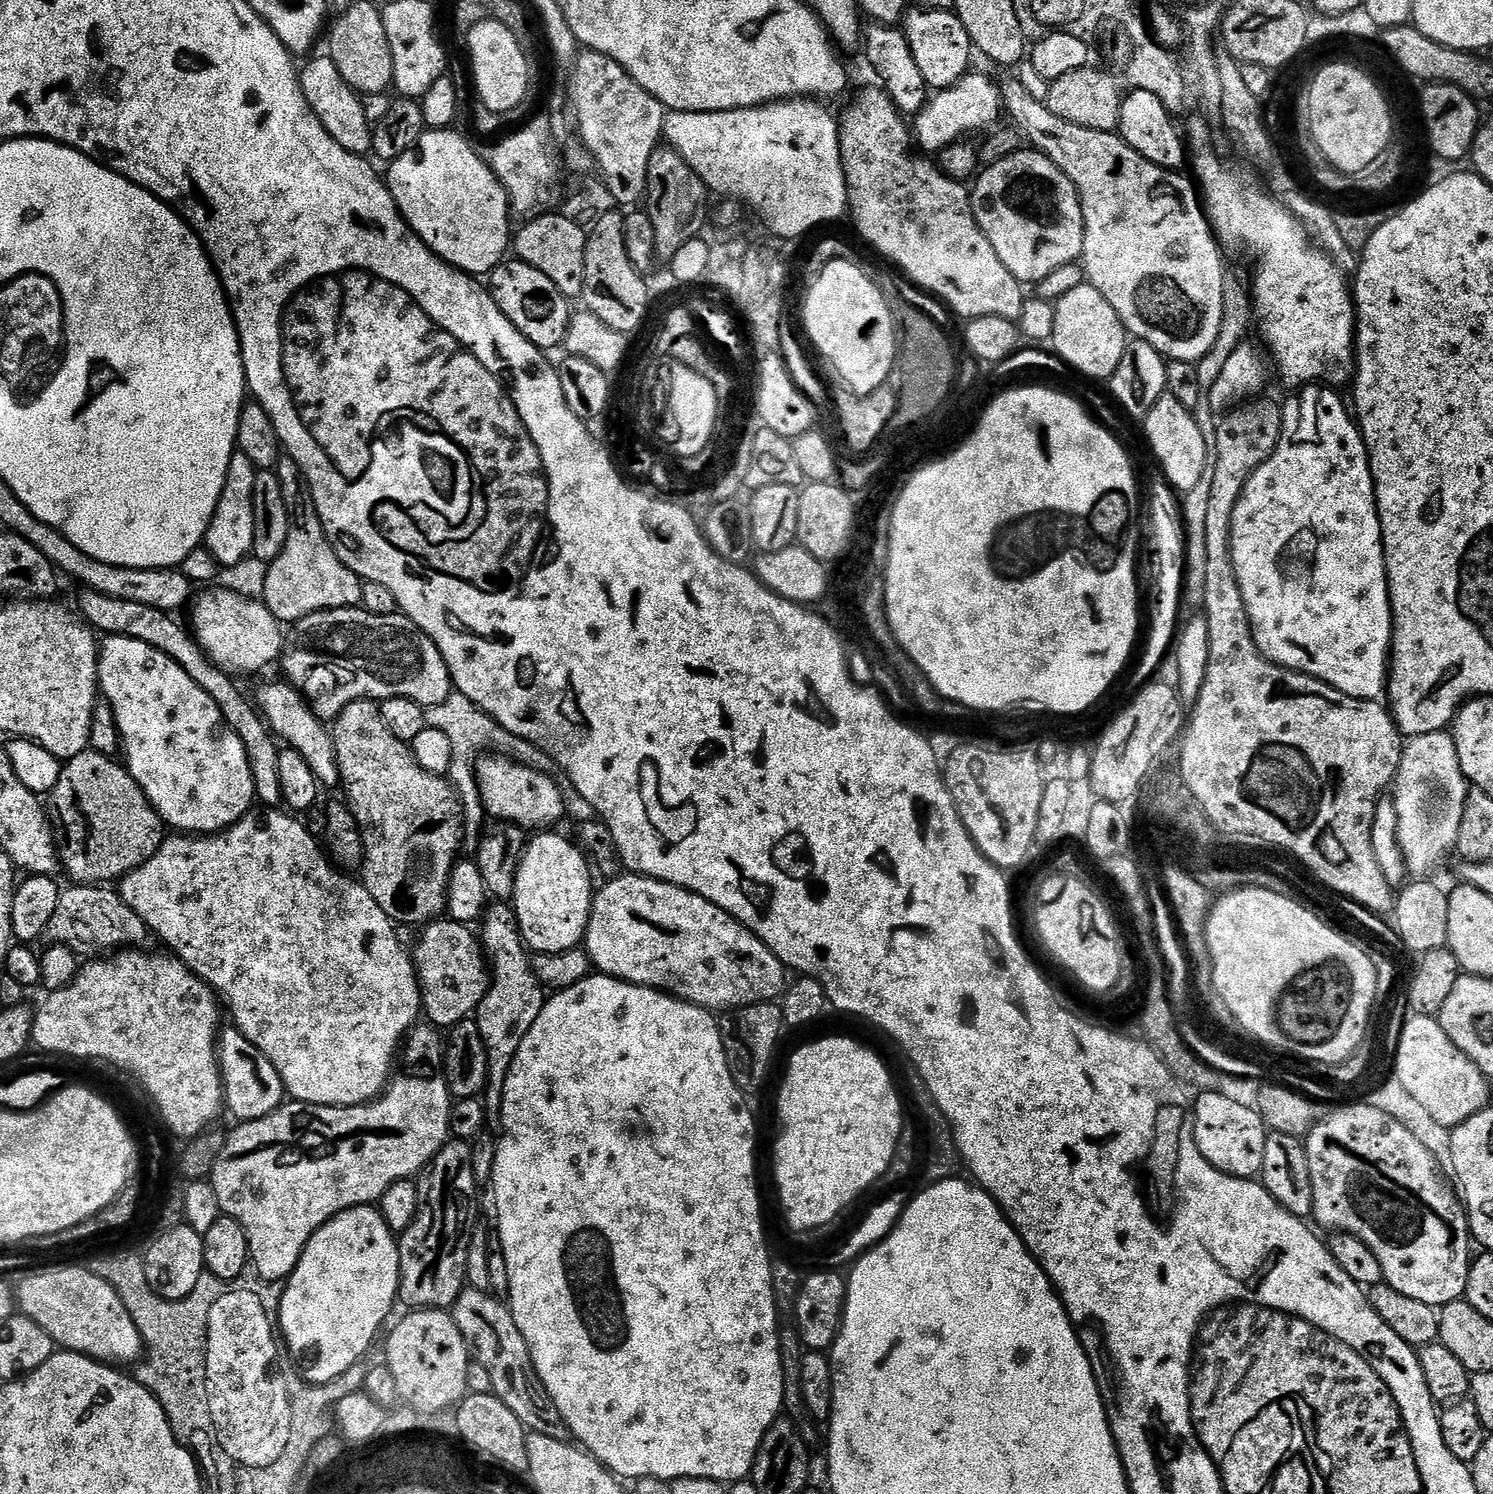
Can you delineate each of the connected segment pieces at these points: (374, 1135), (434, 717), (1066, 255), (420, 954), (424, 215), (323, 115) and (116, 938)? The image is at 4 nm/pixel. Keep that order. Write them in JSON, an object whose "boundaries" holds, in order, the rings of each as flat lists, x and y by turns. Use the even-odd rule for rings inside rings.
{"boundaries":[[[424,1022,417,1023,413,1027,402,1044,403,1055,408,1055,409,1064,405,1066,404,1072,397,1071,389,1079,382,1095,373,1100,371,1104,359,1104,358,1106,350,1106,349,1108,335,1108,334,1106,285,1102,280,1105,278,1110,274,1110,266,1118,258,1118,257,1120,241,1123,239,1126,236,1126,240,1128,233,1130,232,1136,230,1132,222,1154,212,1171,210,1183,214,1186,214,1194,218,1194,218,1206,220,1207,221,1213,234,1218,234,1222,238,1222,238,1226,242,1226,242,1230,246,1230,248,1255,251,1263,256,1266,257,1274,259,1274,261,1280,267,1282,276,1280,287,1281,293,1270,298,1266,298,1262,302,1258,302,1254,306,1250,310,1238,324,1223,328,1220,333,1220,339,1212,344,1212,347,1208,375,1205,380,1197,386,1194,386,1190,390,1190,390,1186,394,1186,394,1182,413,1179,417,1174,423,1172,425,1166,448,1143,452,1130,452,1106,454,1097,450,1089,448,1089,446,1074,444,1073,445,1041,442,1039,442,1036,440,1040,439,1035,441,1036,441,1033,435,1027,429,1026]],[[454,690,444,702,430,706,426,710,426,722,428,727,442,730,442,734,450,738,452,765,448,776,452,787,456,789,456,795,465,805,477,803,476,762,487,752,517,760,518,763,525,764,527,768,536,768,540,772,553,771,552,759,541,748,535,748,530,742,510,734,493,716,487,716,477,704,470,702,470,698,466,698,461,692]],[[1019,150,1006,156,996,164,987,165,984,173,975,177,976,189,971,189,972,217,978,222,982,234,994,246,994,254,1002,258,1002,266,1014,274,1014,278,1025,286,1034,286,1046,274,1058,270,1058,266,1077,263,1084,255,1084,219,1080,196,1076,188,1050,162,1050,158,1039,150]],[[441,918,423,925,421,932,424,933,416,944,416,952,414,948,414,963,416,980,420,983,422,1012,429,1025,451,1030,469,1019,482,1002,488,989,490,964,477,933,469,925]],[[434,128,424,131,416,145,391,161,387,168,386,183,400,215,426,247,432,249,445,264,451,264,476,278,480,278,483,272,484,275,491,274,501,264,506,256,504,251,510,248,508,195,493,172,482,162,479,151,471,148,456,130]],[[321,54,317,60,309,62,305,68,298,72,302,94,310,106,310,110,322,122,322,126,347,152,353,152,356,156,364,156,372,151,372,124,368,123,362,110,361,97,338,74,338,66,334,66,331,56]],[[68,886,61,891,58,898,58,906,54,910,54,918,50,918,46,936,53,945,60,945,71,949,80,958,103,958,109,954,115,954,121,949,132,950,144,939,149,939,148,927,126,906,126,902,120,897,119,891,108,886]]]}

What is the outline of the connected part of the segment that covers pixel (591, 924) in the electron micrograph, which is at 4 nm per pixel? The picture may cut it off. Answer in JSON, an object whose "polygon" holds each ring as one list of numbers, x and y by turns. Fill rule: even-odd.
{"polygon":[[623,875,614,877,609,884,604,884,601,888,599,885,592,902,592,913,588,919,588,929,584,935,582,948,583,951,588,951,588,956,592,959,593,966,596,967,593,969,597,973,613,976,615,980,624,980,627,984,641,984,643,988,663,990,668,995,675,996,678,1000,686,1000,690,1004,697,1004,699,1008,707,1008,709,1010,717,1010,716,1008,720,1008,719,1010,731,1010,734,1008,745,1008,751,1004,767,1004,775,1001,785,991,785,964,746,925,737,922,729,912,722,910,718,906,714,906,714,902,710,902,698,894,688,892,685,888,679,888,661,880,655,880,652,876]]}

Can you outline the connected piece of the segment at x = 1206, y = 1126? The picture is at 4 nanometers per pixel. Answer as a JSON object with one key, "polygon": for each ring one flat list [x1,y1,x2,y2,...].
{"polygon":[[1201,1091,1194,1100,1192,1113,1192,1137,1196,1139,1198,1150,1206,1162,1213,1164,1219,1172,1225,1172,1228,1176,1242,1176,1245,1178,1259,1177,1262,1170,1262,1158,1266,1154,1266,1142,1270,1135,1270,1129,1264,1123,1259,1111,1249,1107,1243,1107,1235,1103,1233,1099,1224,1098,1220,1093]]}

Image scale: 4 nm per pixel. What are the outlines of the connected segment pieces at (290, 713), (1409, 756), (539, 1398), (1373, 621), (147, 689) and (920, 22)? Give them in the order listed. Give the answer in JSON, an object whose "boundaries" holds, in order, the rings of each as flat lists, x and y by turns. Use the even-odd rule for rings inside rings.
{"boundaries":[[[278,678,278,680,270,681,269,684,262,685,257,690,254,703,269,729,281,741,284,739,284,744,289,749,297,751,305,759,310,774,314,776,321,789,341,787,340,767,331,731,326,727,325,721,320,720,312,712,312,707,302,691,295,685]],[[1451,731,1413,736,1405,743,1400,754,1400,768,1396,772,1394,787,1390,796,1398,814,1398,846,1402,846,1404,861,1409,873,1416,878,1424,878,1443,862,1458,842,1458,826,1462,826,1462,810,1466,810,1466,798,1470,782,1465,778,1458,762,1458,750]],[[465,1287,464,1293,456,1299,450,1311,452,1321,468,1344,471,1359,486,1366,486,1371,490,1373,492,1395,514,1410,518,1422,522,1422,529,1433,555,1440,568,1440,570,1433,566,1422,562,1414,558,1414,558,1406,554,1406,550,1394,546,1394,534,1370,526,1338,522,1338,522,1330,518,1330,512,1309,507,1303,491,1291]],[[1312,386,1307,389,1308,397,1304,400,1304,409,1300,409,1300,404,1296,400,1292,400,1287,405,1283,405,1284,425,1280,431,1280,443,1276,445,1276,449,1272,452,1271,458,1260,467,1246,482,1244,492,1238,498,1238,502,1232,511,1232,573,1236,576,1236,581,1241,590,1242,602,1248,611,1248,623,1252,629,1252,640,1256,644,1256,648,1270,662,1274,662,1283,668,1289,668,1295,672,1301,672,1307,676,1312,676,1316,680,1326,682,1330,686,1334,686,1334,690,1338,690,1342,694,1346,694,1350,698,1358,698,1359,700,1380,700,1385,695,1388,686,1388,673,1390,671,1390,653,1392,651,1392,603,1390,602,1390,594,1388,593,1388,575,1386,574,1386,562,1384,561,1384,543,1382,542,1382,530,1380,529,1380,515,1376,509,1376,491,1374,490,1374,482,1372,481,1372,471,1370,470,1370,462,1368,461,1368,447,1364,444,1364,436,1354,419,1353,413,1350,411,1349,405,1340,401,1339,391,1333,390,1328,386]],[[104,636,98,644,96,678,99,691,102,693,103,699,107,700,108,705,112,707,112,717,116,719,116,731,120,733,122,756,124,752,122,763,134,778,134,782,138,782,138,786,142,786,146,798,169,829,180,834,222,832,234,822,238,822,247,812,253,811,256,791,254,790,254,778,250,774,250,762,246,758,246,746,242,746,242,738,238,738,238,734,234,734,234,730,228,725,226,718,222,718,222,710,218,710,214,698,210,698,210,694,206,694,206,690,202,690,202,686,198,686,198,682,194,682,194,678,190,678,190,674,186,674,186,670,182,670,182,666,178,666,178,662,174,658,162,654,162,650,154,650,154,646,146,646,146,642,142,642,138,638]],[[912,8,910,16,913,16,916,21,913,22,912,29,907,29,906,37,922,78,932,90,954,86,973,67,971,64,974,49,966,26,959,15,942,14,938,10]]]}

